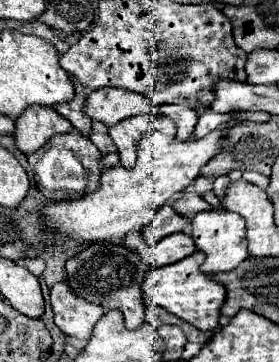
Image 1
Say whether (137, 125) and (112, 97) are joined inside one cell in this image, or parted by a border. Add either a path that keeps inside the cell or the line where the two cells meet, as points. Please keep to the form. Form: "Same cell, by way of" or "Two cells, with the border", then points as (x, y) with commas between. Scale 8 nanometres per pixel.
Two cells, with the border (109, 127), (118, 124), (118, 122), (121, 122), (122, 120), (131, 118), (132, 116), (142, 114), (147, 114), (151, 116)

